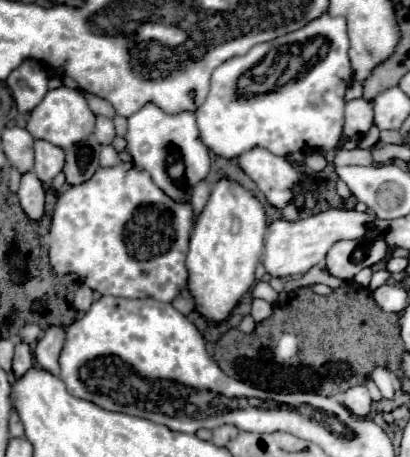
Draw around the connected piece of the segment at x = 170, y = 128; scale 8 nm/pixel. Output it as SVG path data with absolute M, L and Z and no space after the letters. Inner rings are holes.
M146 104L144 108L140 108L136 114L132 114L128 118L126 140L128 140L126 150L130 152L132 160L142 170L146 170L152 176L152 180L174 200L188 200L192 186L196 182L200 182L202 178L206 178L206 174L210 170L210 154L208 154L208 148L204 146L204 142L200 140L200 132L198 132L196 118L192 112L166 114L158 106ZM176 162L184 164L182 180L174 180L168 174L168 168Z

